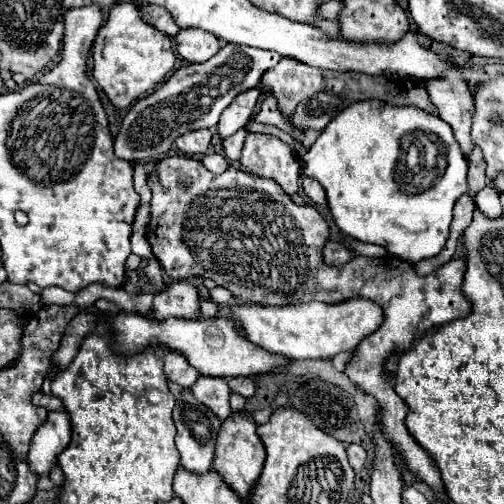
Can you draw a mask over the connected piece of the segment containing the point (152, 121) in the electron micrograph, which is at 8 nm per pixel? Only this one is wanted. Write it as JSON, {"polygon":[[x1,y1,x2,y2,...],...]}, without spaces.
{"polygon":[[225,44,207,62,181,66,153,94,139,100,123,118,119,134,115,136,115,156,123,160,163,156,177,136,199,128,213,128,227,104,231,104,237,94,255,88,261,82,261,76,279,60,281,56,275,52,259,52,249,46]]}

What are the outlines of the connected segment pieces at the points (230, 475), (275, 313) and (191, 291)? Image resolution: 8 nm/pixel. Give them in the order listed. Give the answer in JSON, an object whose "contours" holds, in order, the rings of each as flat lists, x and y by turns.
{"contours":[[[235,412,221,424,217,444,215,444,215,460,213,460,213,470,217,470,243,500,249,498,251,488,255,484,255,476,261,474,261,468,265,462,265,448,259,436,255,434,257,424,249,418,251,416,245,412]],[[351,298,339,304,321,304,307,302,297,306,233,306,231,308,237,322,241,322,245,336,261,346,267,352,283,354,291,360,307,360,307,358,333,358,339,352,355,350,363,338,375,332,385,312,379,304,365,298]],[[187,280,169,282,167,288,155,296,153,318,167,320,171,316,199,318,199,294]]]}

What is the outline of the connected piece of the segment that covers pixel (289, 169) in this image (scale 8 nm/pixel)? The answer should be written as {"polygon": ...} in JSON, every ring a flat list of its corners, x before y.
{"polygon":[[247,134,239,162,251,174,273,178,287,194,299,190,299,156,291,150,289,144,275,136]]}

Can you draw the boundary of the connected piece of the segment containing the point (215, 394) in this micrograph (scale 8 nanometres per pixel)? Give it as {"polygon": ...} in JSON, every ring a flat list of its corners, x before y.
{"polygon":[[199,376,197,382,191,386,195,398,205,404,219,420,225,420,231,414,229,408,229,386,225,378,211,378,211,376]]}

